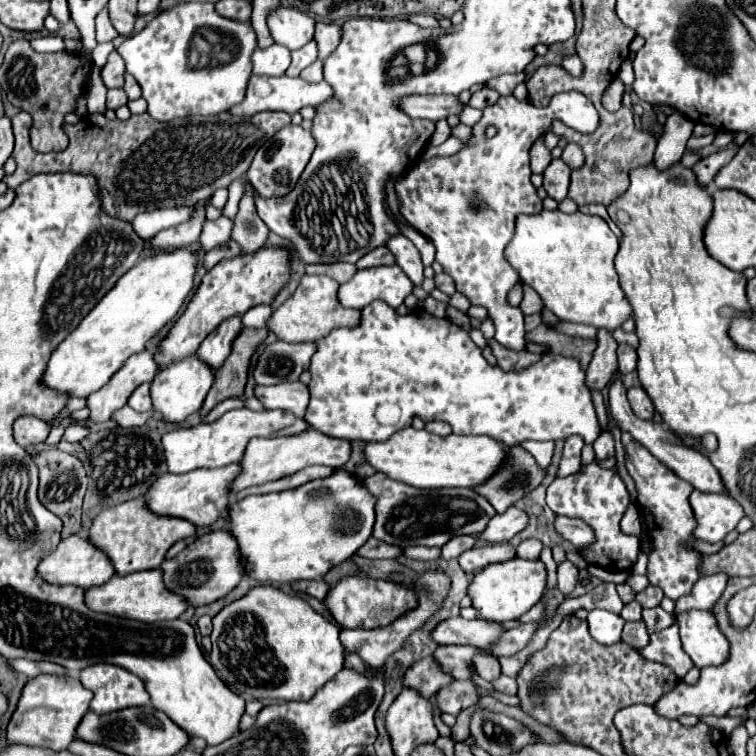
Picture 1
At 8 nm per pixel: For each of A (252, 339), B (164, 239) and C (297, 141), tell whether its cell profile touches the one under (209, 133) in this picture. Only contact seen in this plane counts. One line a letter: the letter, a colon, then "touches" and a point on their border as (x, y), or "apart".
A: apart
B: touches (200, 200)
C: touches (263, 143)

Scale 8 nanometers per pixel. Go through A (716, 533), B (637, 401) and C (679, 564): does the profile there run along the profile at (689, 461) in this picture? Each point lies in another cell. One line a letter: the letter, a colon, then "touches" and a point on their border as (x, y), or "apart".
A: touches (708, 492)
B: touches (632, 408)
C: touches (658, 459)

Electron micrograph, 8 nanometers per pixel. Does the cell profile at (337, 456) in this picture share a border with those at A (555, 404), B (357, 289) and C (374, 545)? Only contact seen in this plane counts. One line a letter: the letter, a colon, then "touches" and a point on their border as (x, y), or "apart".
A: touches (330, 435)
B: apart
C: apart

